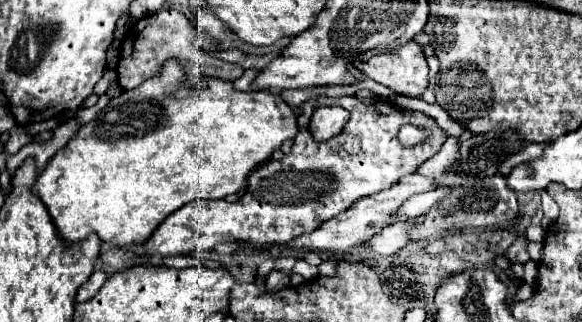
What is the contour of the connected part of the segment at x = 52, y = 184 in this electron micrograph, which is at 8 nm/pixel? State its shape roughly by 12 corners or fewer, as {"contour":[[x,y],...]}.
{"contour":[[161,75],[33,193],[67,245],[145,243],[297,133],[277,93]]}

